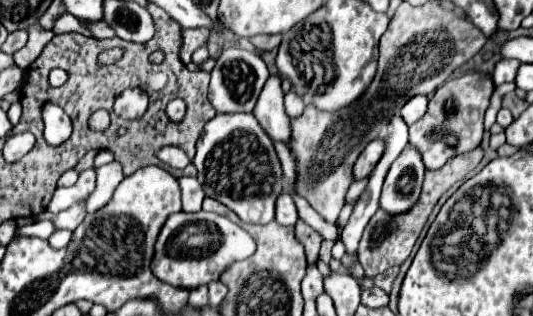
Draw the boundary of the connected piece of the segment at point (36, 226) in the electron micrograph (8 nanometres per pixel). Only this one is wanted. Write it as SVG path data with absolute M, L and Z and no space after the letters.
M31 222L27 226L21 226L17 230L19 236L39 236L39 238L49 238L55 230L51 230L51 222Z

